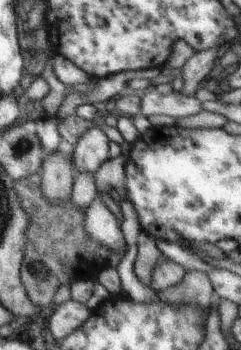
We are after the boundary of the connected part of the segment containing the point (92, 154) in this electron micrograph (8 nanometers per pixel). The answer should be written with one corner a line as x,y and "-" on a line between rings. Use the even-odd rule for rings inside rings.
99,122
82,134
72,152
72,164
78,172
86,172
90,176
108,159
108,142
110,139
100,130

